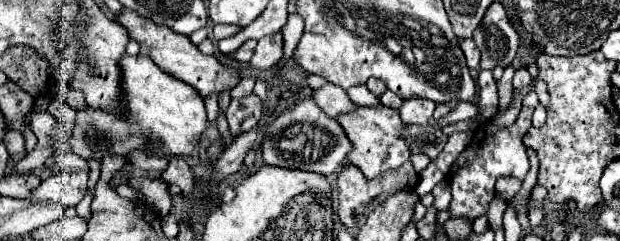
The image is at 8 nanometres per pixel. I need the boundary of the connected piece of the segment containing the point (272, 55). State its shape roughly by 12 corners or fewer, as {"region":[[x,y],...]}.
{"region":[[283,34],[259,40],[251,66],[267,70],[283,58]]}

